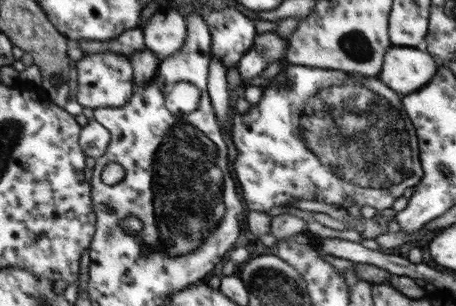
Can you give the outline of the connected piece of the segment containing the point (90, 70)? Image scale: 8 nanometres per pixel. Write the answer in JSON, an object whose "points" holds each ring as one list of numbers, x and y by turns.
{"points":[[100,52,88,54,86,53,80,60,77,61,77,69,73,73,73,85,76,85,76,101,84,107,96,109,97,107,103,108,117,108,128,103,134,93,136,86,133,80,133,67,129,56,115,52]]}

